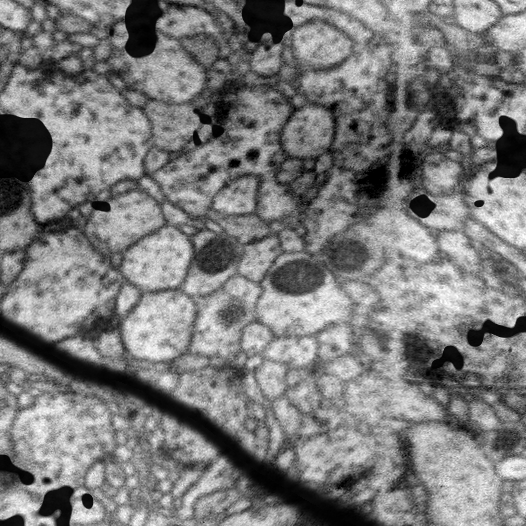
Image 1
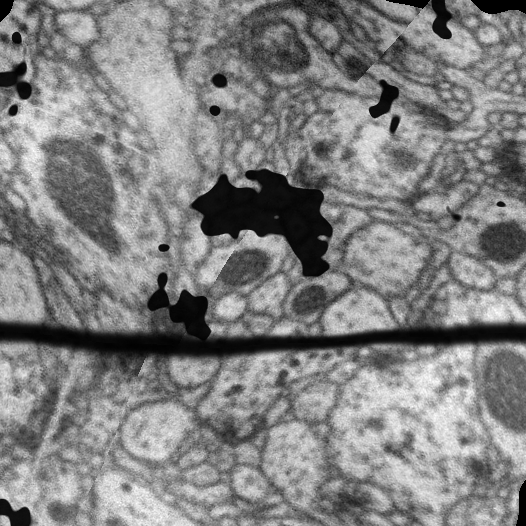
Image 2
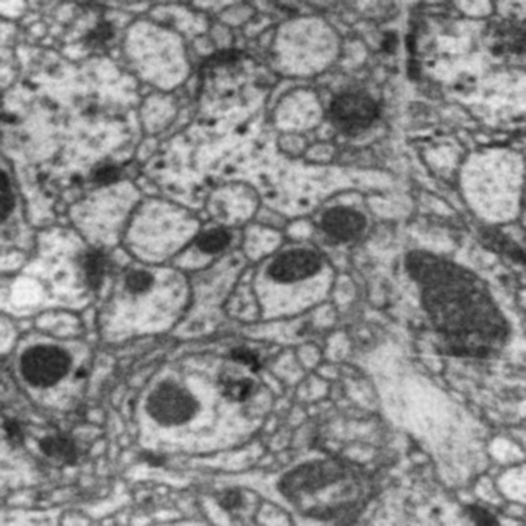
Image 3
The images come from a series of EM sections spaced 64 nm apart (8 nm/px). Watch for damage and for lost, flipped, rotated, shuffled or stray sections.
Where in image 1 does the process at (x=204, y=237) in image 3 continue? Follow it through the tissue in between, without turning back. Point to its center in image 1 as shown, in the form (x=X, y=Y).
(x=217, y=257)

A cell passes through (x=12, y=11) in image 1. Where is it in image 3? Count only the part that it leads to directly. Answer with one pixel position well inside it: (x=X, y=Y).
(x=5, y=0)

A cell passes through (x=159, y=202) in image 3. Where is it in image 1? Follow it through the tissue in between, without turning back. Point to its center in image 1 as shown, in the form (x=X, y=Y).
(x=163, y=260)

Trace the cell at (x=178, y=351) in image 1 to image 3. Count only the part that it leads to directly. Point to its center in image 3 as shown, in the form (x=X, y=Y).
(x=147, y=300)

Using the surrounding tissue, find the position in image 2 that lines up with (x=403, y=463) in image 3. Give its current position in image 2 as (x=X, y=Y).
(x=199, y=46)

